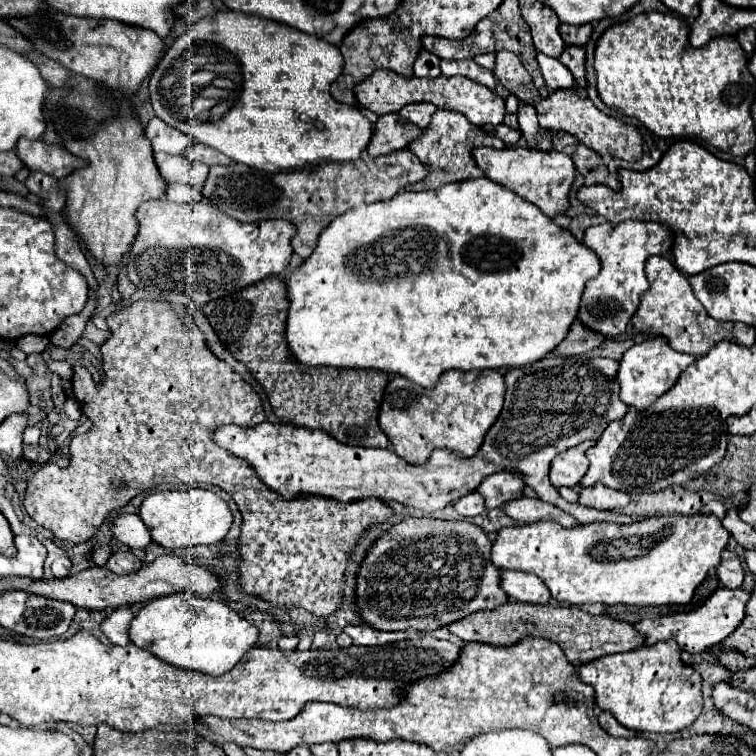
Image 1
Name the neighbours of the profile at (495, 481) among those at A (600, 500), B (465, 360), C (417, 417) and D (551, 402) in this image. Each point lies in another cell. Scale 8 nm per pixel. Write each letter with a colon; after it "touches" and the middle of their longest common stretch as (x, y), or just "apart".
A: apart
B: apart
C: apart
D: touches (499, 472)

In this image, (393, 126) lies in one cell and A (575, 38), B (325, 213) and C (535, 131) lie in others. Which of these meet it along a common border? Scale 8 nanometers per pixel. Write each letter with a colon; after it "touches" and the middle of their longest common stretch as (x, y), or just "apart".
A: apart
B: touches (385, 154)
C: apart

